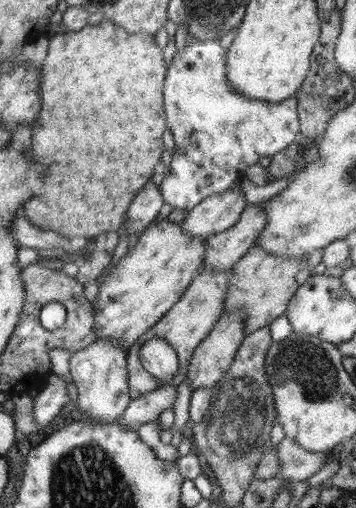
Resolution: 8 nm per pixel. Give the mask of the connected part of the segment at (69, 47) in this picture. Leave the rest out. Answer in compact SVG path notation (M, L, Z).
M102 20L99 25L88 24L83 29L53 36L40 68L41 113L31 131L35 161L49 169L49 187L25 203L27 217L35 227L55 231L63 238L75 239L73 242L85 242L105 231L115 232L121 228L129 201L151 179L163 153L163 90L167 68L162 49L152 35L134 34Z

